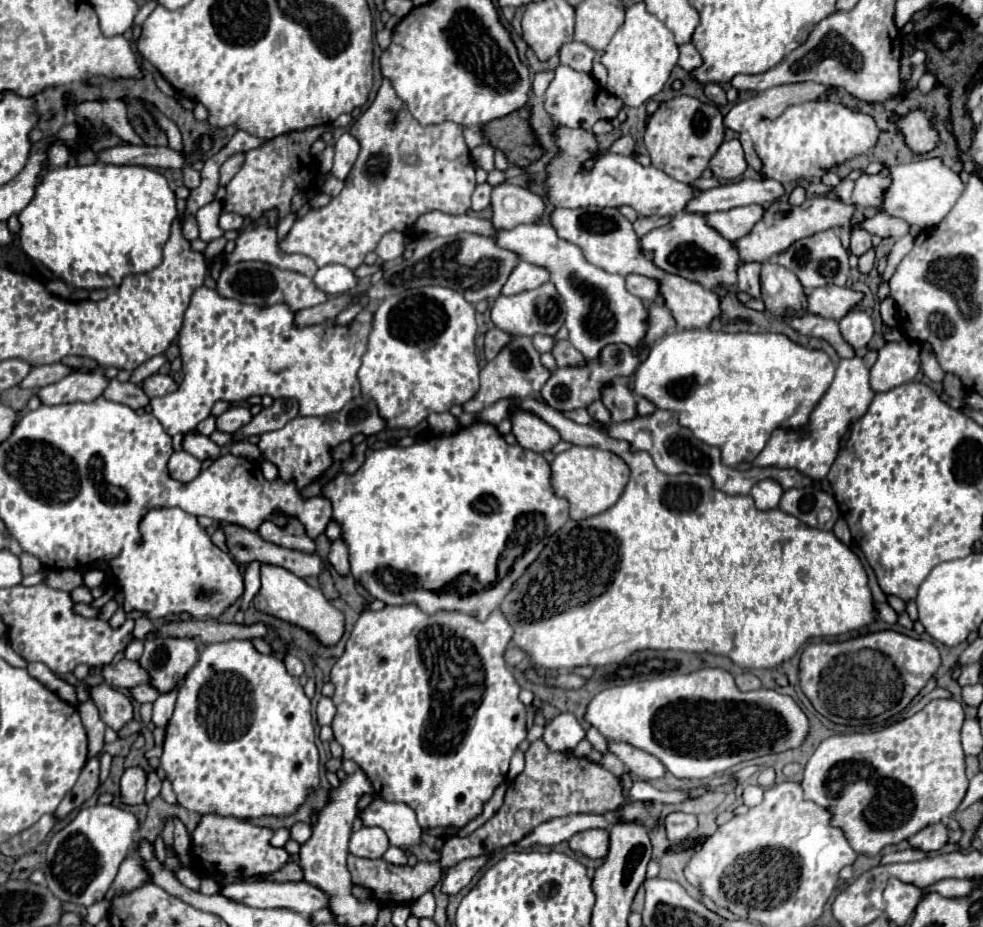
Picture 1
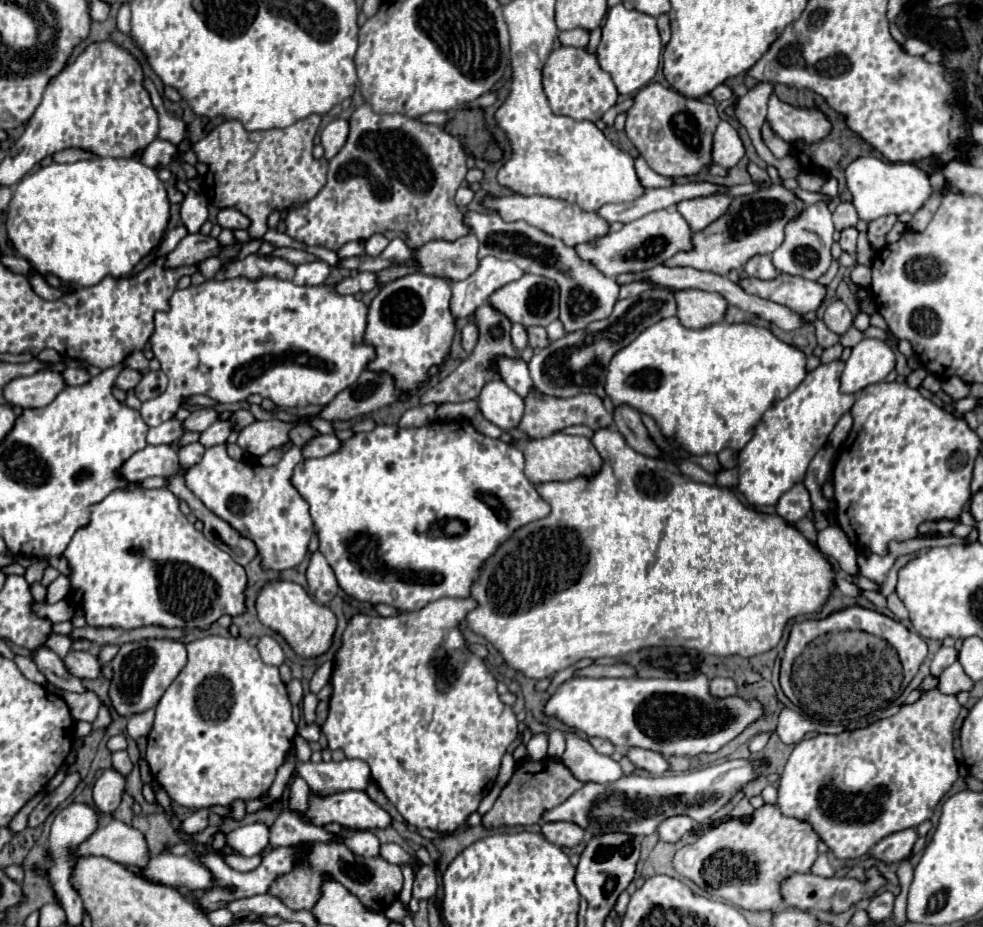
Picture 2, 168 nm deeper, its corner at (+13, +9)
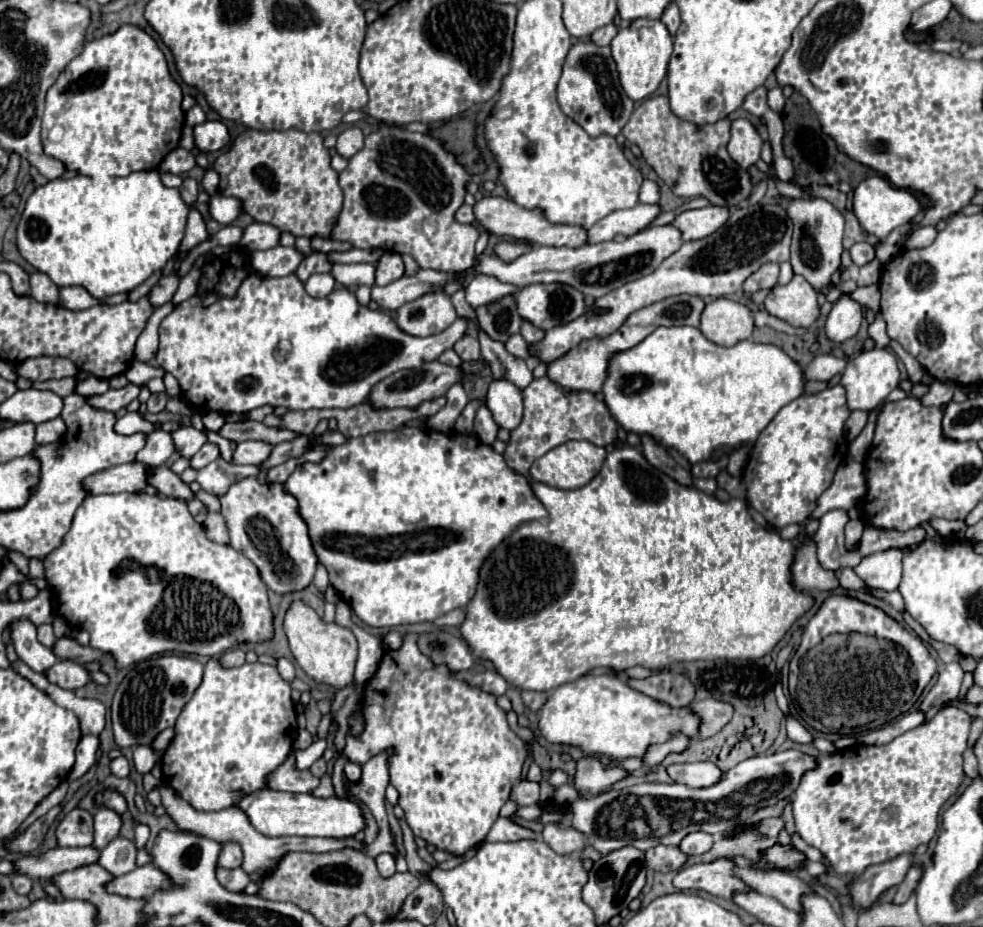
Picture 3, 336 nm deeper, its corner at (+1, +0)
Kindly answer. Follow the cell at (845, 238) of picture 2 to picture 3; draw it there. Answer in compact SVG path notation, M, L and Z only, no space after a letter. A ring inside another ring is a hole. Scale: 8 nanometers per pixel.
M854 243L854 245L850 247L850 255L852 255L852 261L854 261L858 267L862 267L862 265L866 265L868 261L874 259L874 247L872 247L870 243Z

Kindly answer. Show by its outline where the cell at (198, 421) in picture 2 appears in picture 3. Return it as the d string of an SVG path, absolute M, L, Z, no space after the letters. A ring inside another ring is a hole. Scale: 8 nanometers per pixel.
M182 427L172 433L172 439L174 439L174 445L182 457L192 457L208 441L206 431L204 429L200 431L196 427Z

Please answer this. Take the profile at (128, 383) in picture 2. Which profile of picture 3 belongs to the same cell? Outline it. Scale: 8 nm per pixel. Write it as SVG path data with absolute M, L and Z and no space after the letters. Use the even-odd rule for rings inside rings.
M128 383L126 387L122 389L110 389L106 391L104 395L98 395L98 397L88 397L88 403L96 409L106 409L106 411L120 411L124 409L130 401L134 401L140 393L140 387L134 385L134 383Z

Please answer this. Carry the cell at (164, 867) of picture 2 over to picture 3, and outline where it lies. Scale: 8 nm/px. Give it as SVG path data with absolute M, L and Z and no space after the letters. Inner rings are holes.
M146 863L122 877L116 877L108 885L108 891L122 897L148 899L152 893L156 893L156 889L164 889L164 885L168 885L168 877L164 877L164 873L160 873L160 869L156 869L152 863Z

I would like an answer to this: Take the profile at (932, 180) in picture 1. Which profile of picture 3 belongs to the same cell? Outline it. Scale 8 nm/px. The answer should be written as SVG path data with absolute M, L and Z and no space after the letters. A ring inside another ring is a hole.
M872 175L868 179L864 179L856 191L854 191L854 215L858 217L860 225L864 231L876 235L878 239L886 239L896 227L906 225L912 217L916 217L922 209L920 199L908 191L908 189L898 189L894 187L886 177L882 175Z

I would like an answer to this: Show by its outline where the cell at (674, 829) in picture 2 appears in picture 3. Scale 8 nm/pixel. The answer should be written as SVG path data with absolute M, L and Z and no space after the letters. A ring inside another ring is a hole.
M690 833L688 837L684 837L684 841L680 841L680 851L688 853L688 855L702 855L712 847L714 839L708 833Z

